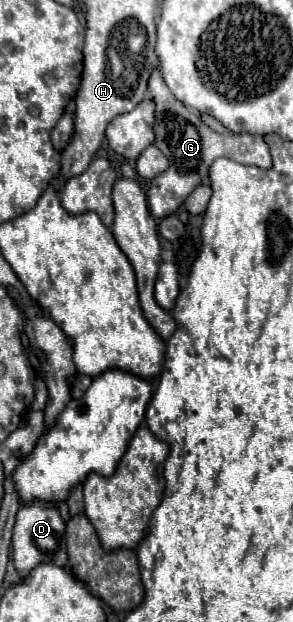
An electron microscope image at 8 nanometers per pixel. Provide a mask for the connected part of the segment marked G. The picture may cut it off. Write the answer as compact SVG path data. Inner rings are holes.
M154 70L148 80L148 92L150 98L156 104L156 122L154 122L154 134L156 134L156 148L164 152L164 156L170 160L170 166L164 174L154 178L148 188L148 208L154 218L170 216L184 200L186 196L202 184L202 180L208 176L208 168L212 160L216 158L230 158L240 164L258 166L258 168L270 168L270 152L262 136L254 134L218 134L210 130L196 114L188 112L180 100L172 96L168 86L164 84L164 78L160 70Z

